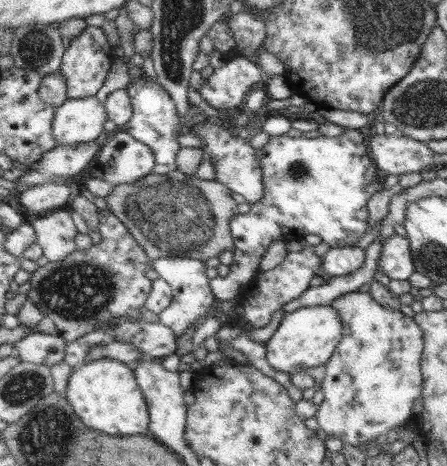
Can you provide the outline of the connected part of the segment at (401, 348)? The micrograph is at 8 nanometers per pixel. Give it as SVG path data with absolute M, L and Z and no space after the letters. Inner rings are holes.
M370 292L343 293L331 305L342 323L342 340L328 358L325 379L317 386L325 397L318 406L316 420L328 436L340 439L342 444L359 447L371 442L382 443L390 431L400 430L407 425L408 419L413 416L414 401L422 398L422 329L414 317L409 317L399 309L378 304Z

